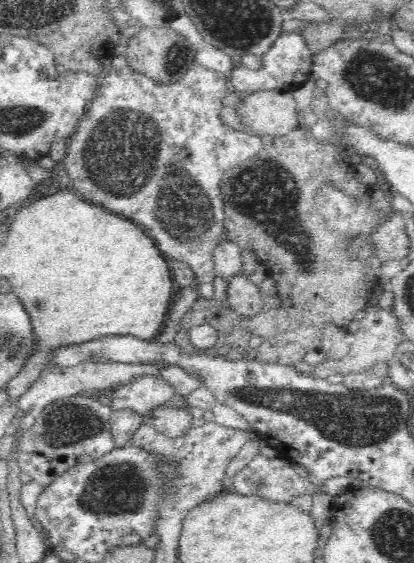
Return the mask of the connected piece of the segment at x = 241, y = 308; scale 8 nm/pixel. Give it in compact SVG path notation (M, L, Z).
M239 275L228 282L227 303L240 315L253 317L263 311L265 297L247 275Z

